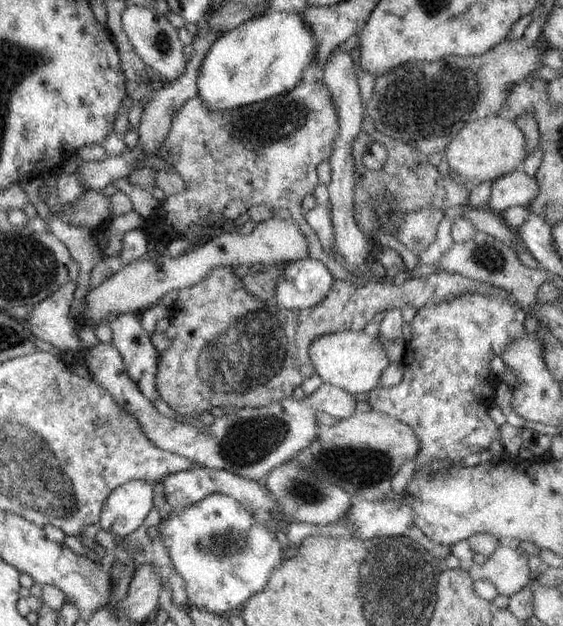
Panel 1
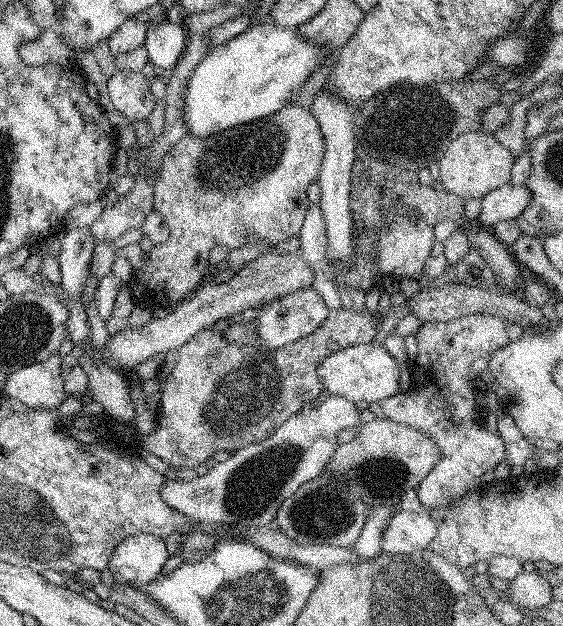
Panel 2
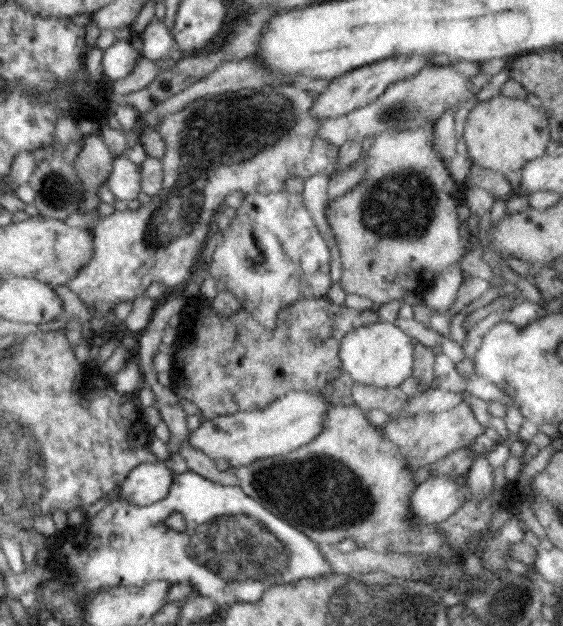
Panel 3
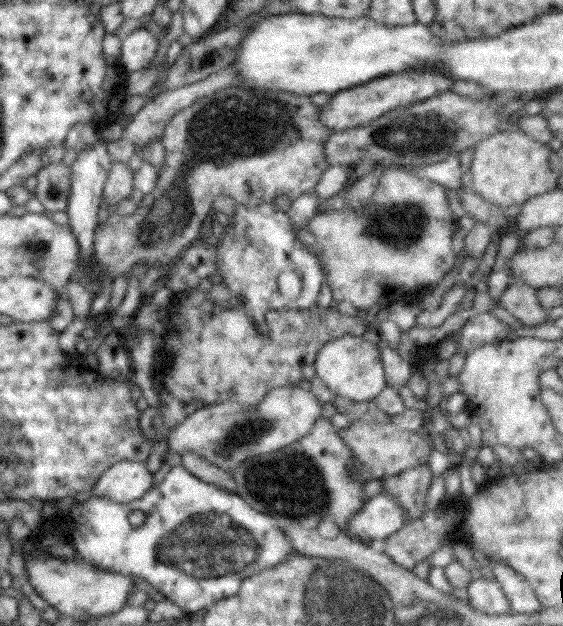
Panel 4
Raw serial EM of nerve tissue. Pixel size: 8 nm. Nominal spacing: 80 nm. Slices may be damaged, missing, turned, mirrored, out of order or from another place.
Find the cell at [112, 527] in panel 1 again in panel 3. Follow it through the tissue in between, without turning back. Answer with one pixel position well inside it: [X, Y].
[148, 483]

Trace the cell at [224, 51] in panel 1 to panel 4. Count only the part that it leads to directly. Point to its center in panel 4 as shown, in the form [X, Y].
[312, 53]

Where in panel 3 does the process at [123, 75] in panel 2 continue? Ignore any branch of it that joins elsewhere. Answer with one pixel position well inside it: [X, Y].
[119, 60]

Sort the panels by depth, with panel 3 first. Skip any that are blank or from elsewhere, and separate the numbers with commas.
3, 4, 2, 1

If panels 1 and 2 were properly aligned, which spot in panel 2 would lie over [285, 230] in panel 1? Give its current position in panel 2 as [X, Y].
[274, 270]

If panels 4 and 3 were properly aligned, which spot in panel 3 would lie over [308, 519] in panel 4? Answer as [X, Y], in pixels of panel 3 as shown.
[329, 531]

